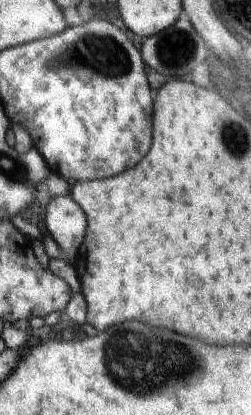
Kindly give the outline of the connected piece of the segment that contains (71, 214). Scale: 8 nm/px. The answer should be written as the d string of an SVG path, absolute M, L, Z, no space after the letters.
M69 194L52 197L46 206L44 220L51 237L61 248L65 261L73 267L86 234L86 216L80 210L80 205Z

